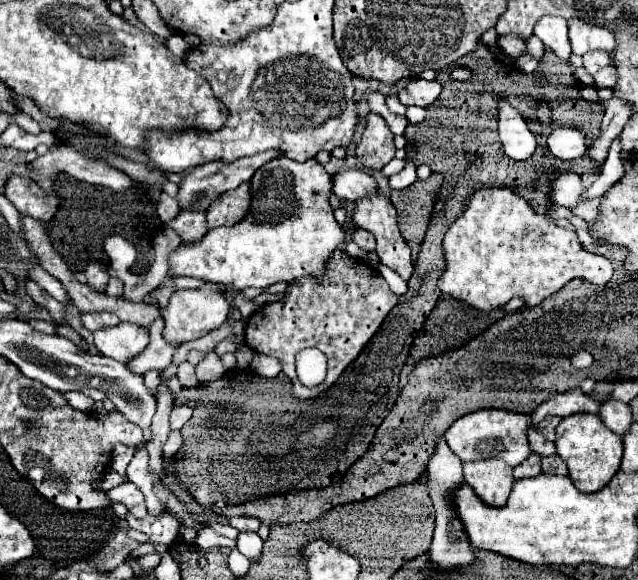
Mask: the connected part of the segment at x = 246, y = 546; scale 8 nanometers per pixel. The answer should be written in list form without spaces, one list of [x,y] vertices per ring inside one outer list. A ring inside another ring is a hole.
[[[242,532],[238,536],[236,548],[248,558],[248,560],[260,560],[262,556],[262,538],[256,532]]]

